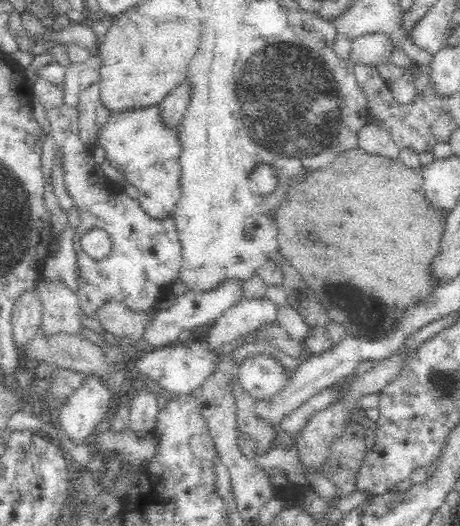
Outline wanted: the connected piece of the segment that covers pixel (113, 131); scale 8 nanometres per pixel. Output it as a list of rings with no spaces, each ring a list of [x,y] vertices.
[[[158,108],[111,110],[107,121],[96,127],[94,144],[105,153],[104,161],[137,187],[139,207],[155,221],[169,220],[180,196],[179,168],[176,166],[179,144],[174,129],[165,129],[159,123]]]

